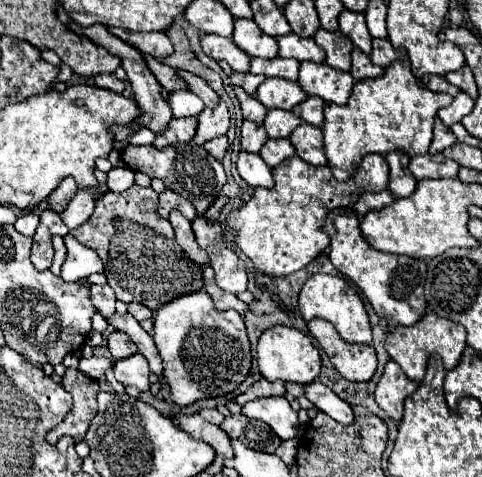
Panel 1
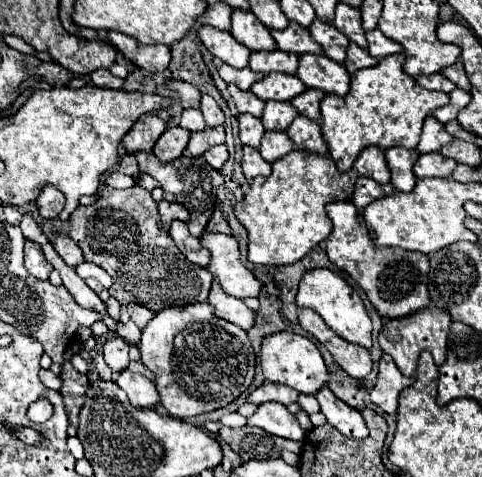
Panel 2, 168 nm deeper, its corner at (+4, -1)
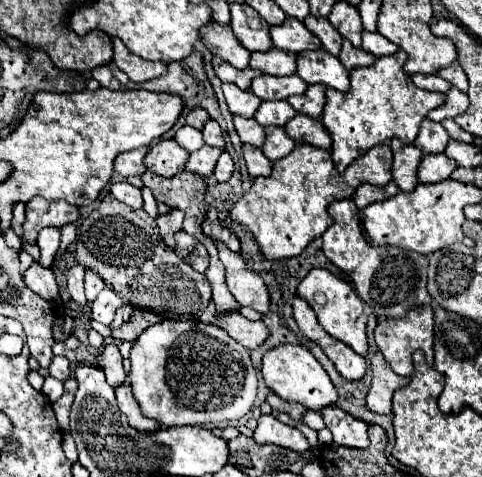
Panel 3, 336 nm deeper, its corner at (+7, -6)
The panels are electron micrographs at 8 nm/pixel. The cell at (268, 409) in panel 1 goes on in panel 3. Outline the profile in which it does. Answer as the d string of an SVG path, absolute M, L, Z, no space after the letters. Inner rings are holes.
M260 416L258 418L258 426L254 432L254 440L258 444L274 444L274 446L282 446L288 450L294 450L298 454L310 450L308 440L304 438L304 434L288 424L282 424L278 418L274 416Z

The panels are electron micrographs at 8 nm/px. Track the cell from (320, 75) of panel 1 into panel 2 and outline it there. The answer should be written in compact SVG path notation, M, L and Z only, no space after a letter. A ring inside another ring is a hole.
M305 53L299 57L297 77L311 89L319 89L325 95L345 97L349 93L349 73L343 65L331 61L325 55Z

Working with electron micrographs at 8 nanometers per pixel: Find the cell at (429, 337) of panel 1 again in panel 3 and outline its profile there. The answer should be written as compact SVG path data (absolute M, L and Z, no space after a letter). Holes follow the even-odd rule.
M432 306L410 310L402 318L384 318L384 320L380 320L378 326L376 326L376 330L374 330L374 336L376 336L376 346L380 348L380 352L384 354L384 358L392 366L392 370L396 374L400 374L400 376L410 376L414 372L412 352L416 352L416 350L424 352L428 364L434 362L434 350L432 350L434 312L432 312Z

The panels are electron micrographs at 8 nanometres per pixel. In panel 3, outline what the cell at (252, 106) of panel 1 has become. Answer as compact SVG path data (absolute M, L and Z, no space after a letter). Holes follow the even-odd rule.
M222 84L222 92L226 96L226 102L228 102L228 108L232 114L240 114L244 118L252 118L254 112L258 110L260 106L260 100L256 98L256 94L252 94L250 90L240 90L238 86L234 84Z

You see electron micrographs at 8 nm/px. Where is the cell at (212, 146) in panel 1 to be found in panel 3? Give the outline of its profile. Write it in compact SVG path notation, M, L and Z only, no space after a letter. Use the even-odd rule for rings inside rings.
M222 152L218 164L216 164L216 170L214 170L214 180L216 182L226 182L234 172L234 160L228 152Z

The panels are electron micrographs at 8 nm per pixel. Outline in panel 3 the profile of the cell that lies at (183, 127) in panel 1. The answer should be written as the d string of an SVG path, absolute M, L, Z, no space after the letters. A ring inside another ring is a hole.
M160 140L146 154L144 166L154 174L160 174L164 178L172 178L174 174L184 170L188 156L190 154L176 140Z

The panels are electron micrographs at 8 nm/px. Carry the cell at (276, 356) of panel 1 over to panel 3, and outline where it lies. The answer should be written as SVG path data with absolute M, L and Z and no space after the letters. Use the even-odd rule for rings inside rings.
M282 344L268 350L262 358L262 376L266 386L288 402L298 402L306 410L320 412L324 406L334 406L338 402L338 392L326 374L326 370L318 364L318 360L310 354L310 350L296 344Z

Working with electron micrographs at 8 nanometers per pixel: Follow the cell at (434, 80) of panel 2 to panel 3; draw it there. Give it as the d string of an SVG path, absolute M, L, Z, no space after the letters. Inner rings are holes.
M414 74L412 80L422 90L432 90L432 92L442 92L442 94L446 94L450 90L450 84L444 78L440 78L438 74Z

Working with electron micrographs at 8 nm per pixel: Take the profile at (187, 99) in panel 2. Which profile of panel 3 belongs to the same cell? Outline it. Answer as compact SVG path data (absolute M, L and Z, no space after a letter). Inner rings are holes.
M194 108L194 110L188 114L186 122L188 122L190 126L194 126L194 128L202 130L202 128L204 128L204 124L208 122L208 112L206 112L206 110L200 110L200 108Z

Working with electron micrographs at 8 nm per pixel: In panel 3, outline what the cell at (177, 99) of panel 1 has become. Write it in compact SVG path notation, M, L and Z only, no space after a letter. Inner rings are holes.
M182 126L182 128L176 132L174 140L176 140L184 150L188 150L188 152L200 150L200 148L204 146L202 132L196 130L196 128L192 128L192 126Z

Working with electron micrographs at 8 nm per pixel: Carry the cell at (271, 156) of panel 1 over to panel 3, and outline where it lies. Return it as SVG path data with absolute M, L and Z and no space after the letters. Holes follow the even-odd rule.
M268 126L266 128L266 142L262 146L262 152L266 154L268 160L280 160L286 154L292 152L292 148L296 146L296 142L286 134L284 128L280 126Z

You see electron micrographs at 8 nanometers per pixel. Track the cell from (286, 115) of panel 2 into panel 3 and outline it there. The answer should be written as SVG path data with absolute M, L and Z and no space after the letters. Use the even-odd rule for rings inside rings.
M272 100L262 102L254 118L262 126L286 126L286 122L294 118L294 114L296 110L292 110L292 106L286 100Z

